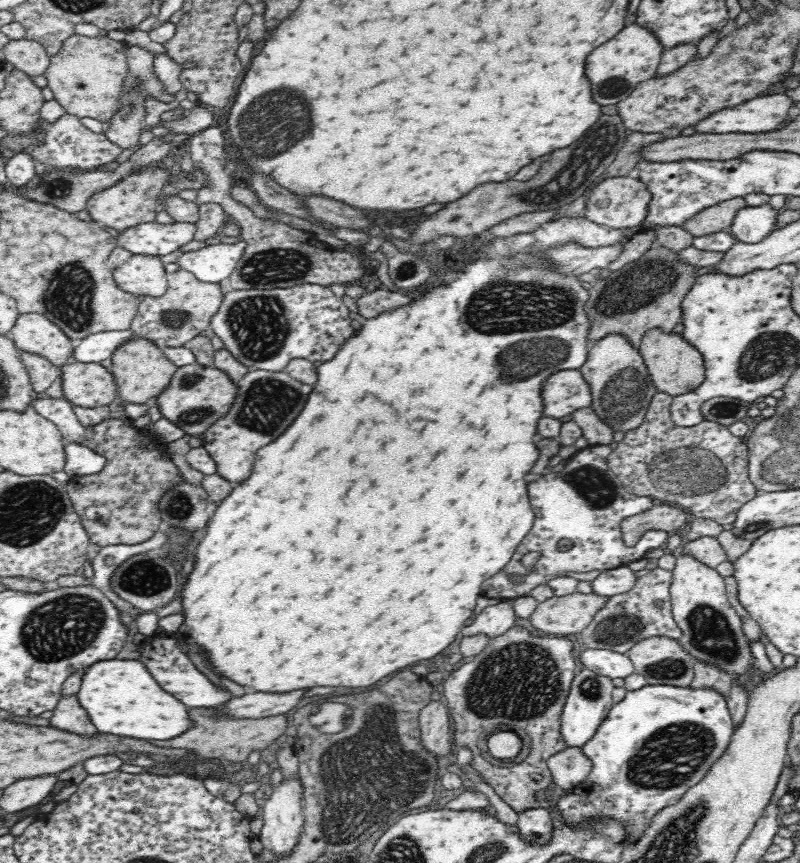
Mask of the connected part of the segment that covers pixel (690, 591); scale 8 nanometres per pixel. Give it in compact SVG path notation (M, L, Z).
M691 554L678 555L671 573L669 602L673 619L682 631L678 638L682 648L696 661L716 665L716 669L723 670L730 676L736 674L746 682L752 682L754 658L750 643L742 631L741 616L728 600L724 577Z

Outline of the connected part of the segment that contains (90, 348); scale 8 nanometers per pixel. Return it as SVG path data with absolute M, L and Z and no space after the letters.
M128 330L98 332L80 339L74 344L72 360L82 362L102 362L111 358L113 350L123 342L133 339L134 331Z

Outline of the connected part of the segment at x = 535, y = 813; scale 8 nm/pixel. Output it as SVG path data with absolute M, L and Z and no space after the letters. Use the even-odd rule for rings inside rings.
M543 807L530 808L519 813L516 825L523 840L539 846L550 842L550 836L554 830L550 811Z

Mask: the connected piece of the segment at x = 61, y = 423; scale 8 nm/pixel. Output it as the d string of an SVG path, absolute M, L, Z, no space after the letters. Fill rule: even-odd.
M41 394L32 404L37 414L59 428L65 442L83 445L86 427L78 421L73 410L74 405L66 398L54 398Z

